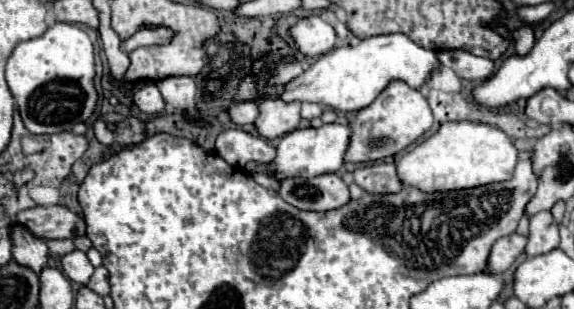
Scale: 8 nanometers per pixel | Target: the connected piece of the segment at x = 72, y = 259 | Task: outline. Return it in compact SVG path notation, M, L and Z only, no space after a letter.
M75 249L75 251L67 253L67 255L61 259L61 263L63 263L65 275L67 275L73 283L79 283L79 285L87 285L87 283L89 283L91 275L93 275L93 265L89 263L89 259L87 259L87 255L85 255L83 251Z

